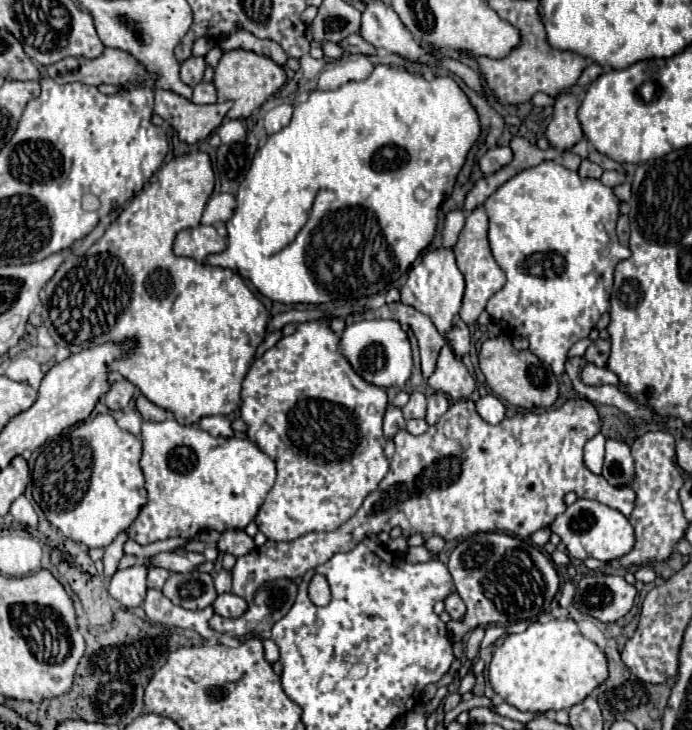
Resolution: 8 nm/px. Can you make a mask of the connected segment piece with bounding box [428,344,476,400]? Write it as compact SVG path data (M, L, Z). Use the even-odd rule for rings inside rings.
M444 344L436 360L436 370L428 378L428 386L436 392L444 392L452 400L464 400L474 392L476 382L462 364L462 360L454 356L452 348Z

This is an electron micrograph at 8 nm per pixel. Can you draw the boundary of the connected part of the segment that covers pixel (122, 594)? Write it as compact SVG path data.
M136 564L126 570L118 570L108 586L110 596L114 596L124 608L142 606L146 596L146 566Z

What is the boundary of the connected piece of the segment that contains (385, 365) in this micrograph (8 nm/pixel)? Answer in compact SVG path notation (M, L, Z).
M360 320L346 324L340 334L340 352L346 356L350 366L358 376L362 376L368 384L388 388L388 386L404 386L412 372L412 350L406 332L400 328L396 320Z

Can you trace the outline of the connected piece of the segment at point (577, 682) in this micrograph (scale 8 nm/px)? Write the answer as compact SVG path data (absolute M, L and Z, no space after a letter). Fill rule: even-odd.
M550 620L550 622L534 622L520 634L508 634L500 646L496 646L490 668L488 680L492 690L502 696L504 702L518 708L520 712L556 712L568 710L574 704L582 702L596 686L606 680L608 664L604 652L580 634L580 628L574 620Z

